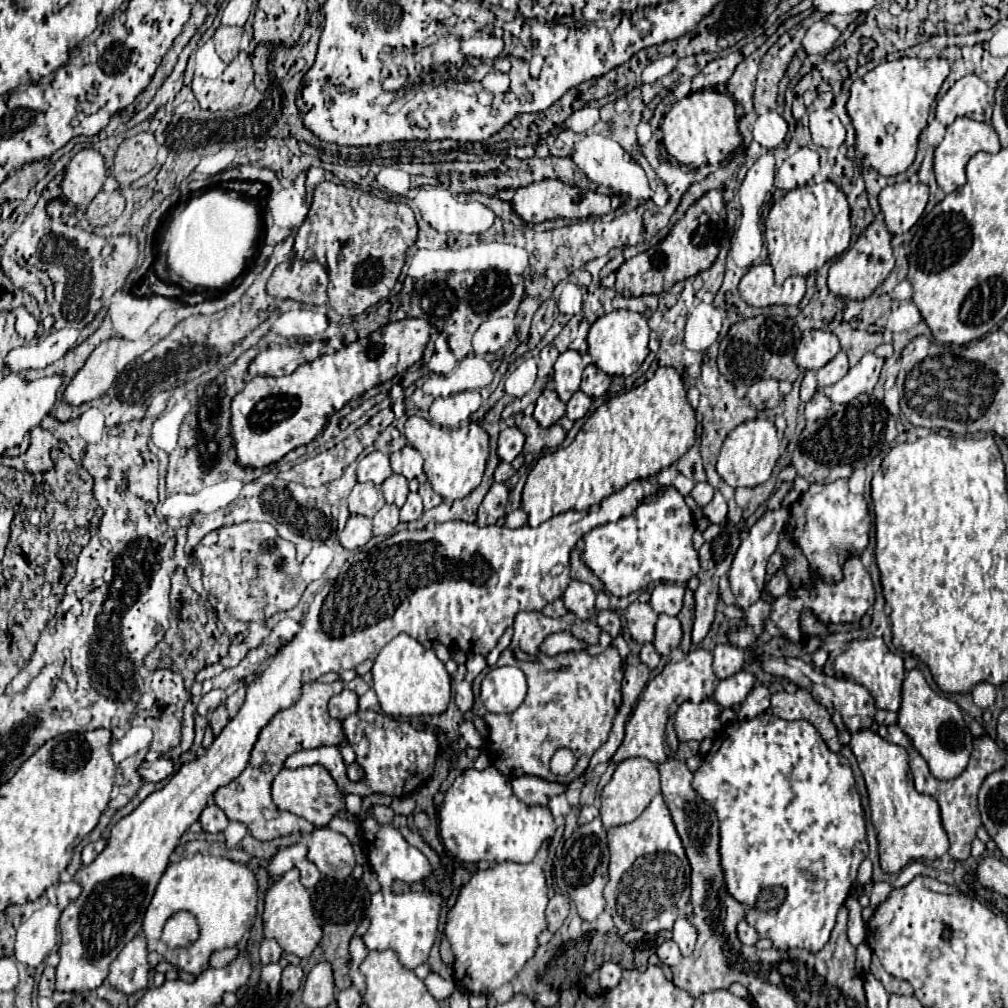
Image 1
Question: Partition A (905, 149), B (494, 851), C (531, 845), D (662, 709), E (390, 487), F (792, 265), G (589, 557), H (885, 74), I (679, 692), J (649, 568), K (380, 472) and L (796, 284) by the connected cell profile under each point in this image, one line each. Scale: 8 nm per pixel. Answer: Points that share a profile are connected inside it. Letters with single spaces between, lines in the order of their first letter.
A H
B C
D I
E
F
G J
K
L

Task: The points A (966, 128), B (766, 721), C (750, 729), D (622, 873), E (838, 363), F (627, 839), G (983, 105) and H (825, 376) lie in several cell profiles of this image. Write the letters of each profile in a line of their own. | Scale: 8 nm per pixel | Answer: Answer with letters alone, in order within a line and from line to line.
A
B C
D F
E H
G

